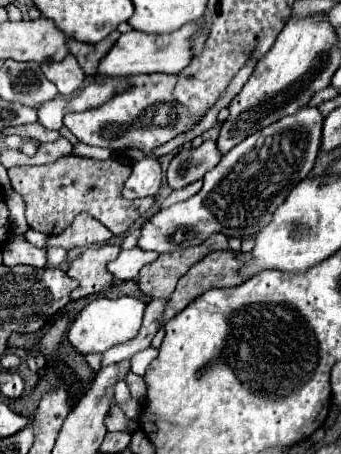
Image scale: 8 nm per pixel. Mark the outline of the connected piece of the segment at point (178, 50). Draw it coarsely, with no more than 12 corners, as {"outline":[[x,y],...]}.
{"outline":[[205,18],[121,34],[99,74],[179,74]]}

